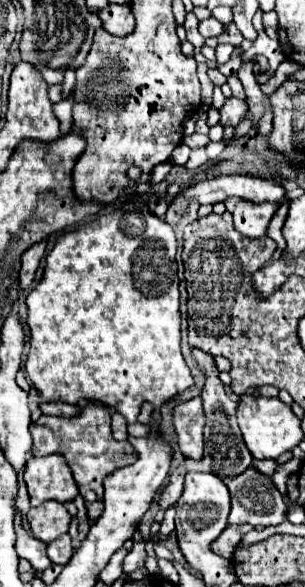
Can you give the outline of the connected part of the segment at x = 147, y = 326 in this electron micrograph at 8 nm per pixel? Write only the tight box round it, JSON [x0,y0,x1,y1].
[25,202,193,424]

